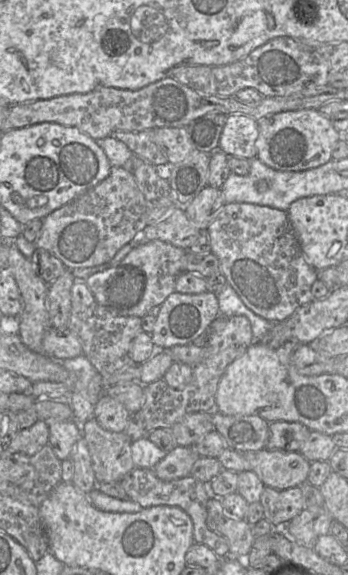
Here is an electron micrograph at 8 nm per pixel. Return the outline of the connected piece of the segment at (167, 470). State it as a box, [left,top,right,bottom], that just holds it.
[152,446,200,481]

